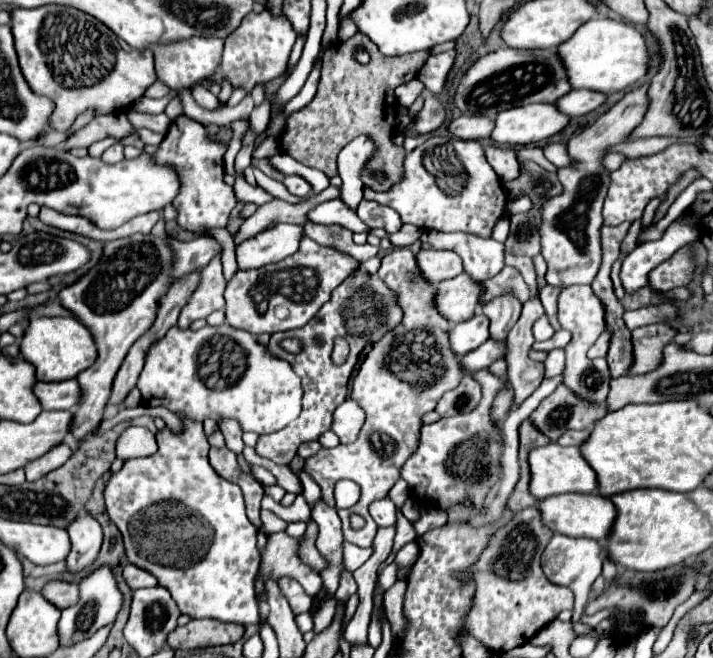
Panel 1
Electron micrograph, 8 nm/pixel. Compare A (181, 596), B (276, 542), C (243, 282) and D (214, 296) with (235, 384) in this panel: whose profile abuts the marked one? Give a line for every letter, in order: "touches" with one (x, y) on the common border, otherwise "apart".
A: touches (193, 421)
B: apart
C: touches (240, 329)
D: touches (181, 328)

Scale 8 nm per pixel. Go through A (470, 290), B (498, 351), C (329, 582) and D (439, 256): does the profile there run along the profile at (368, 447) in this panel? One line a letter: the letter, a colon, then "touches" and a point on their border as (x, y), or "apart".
A: touches (435, 309)
B: touches (460, 366)
C: touches (340, 525)
D: touches (420, 273)

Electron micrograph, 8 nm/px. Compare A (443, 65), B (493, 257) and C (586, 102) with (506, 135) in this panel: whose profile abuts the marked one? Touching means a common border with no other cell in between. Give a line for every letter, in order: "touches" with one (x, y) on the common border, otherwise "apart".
A: apart
B: apart
C: touches (561, 112)

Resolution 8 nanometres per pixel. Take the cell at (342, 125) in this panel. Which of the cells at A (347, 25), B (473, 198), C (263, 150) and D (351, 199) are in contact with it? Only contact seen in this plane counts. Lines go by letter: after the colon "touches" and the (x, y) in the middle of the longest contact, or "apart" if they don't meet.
A: touches (349, 38)
B: touches (392, 183)
C: touches (278, 144)
D: touches (367, 162)

